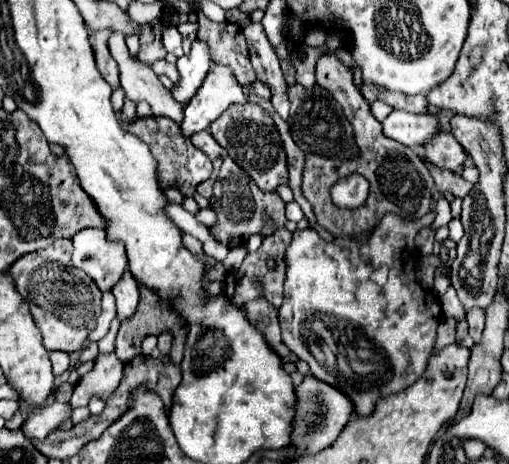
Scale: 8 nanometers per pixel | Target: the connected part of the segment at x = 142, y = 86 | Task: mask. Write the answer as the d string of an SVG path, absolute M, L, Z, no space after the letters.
M110 36L108 48L112 58L120 68L120 84L126 92L126 98L138 104L146 100L154 112L154 116L164 116L174 120L178 126L184 120L184 104L174 100L172 92L162 86L152 68L140 60L136 60L124 42L124 36Z

